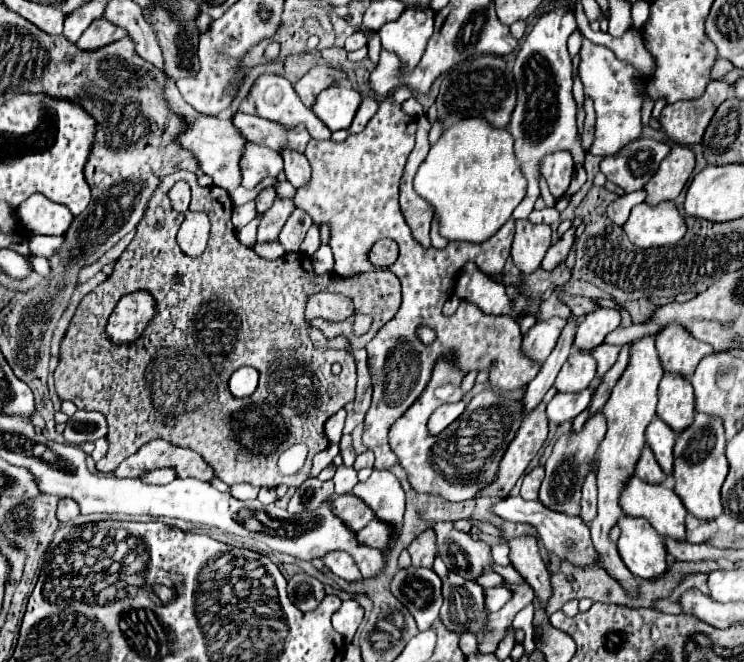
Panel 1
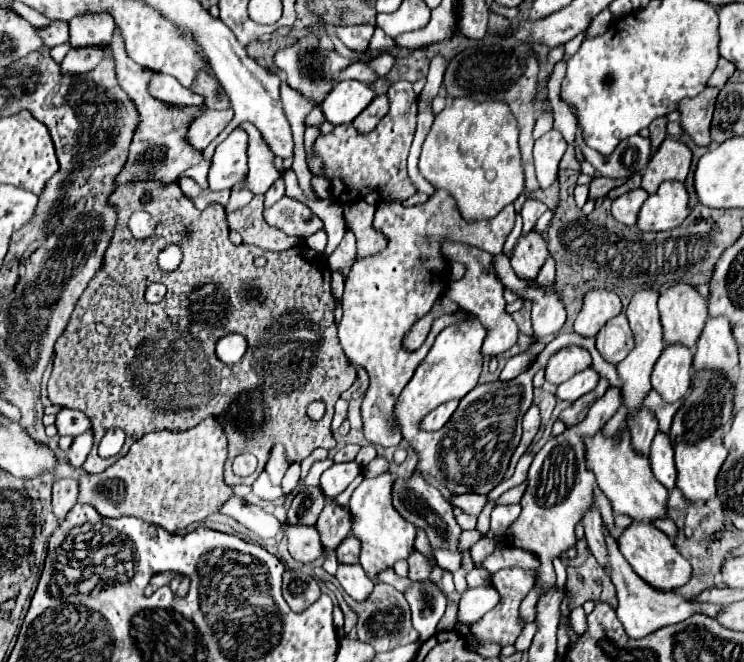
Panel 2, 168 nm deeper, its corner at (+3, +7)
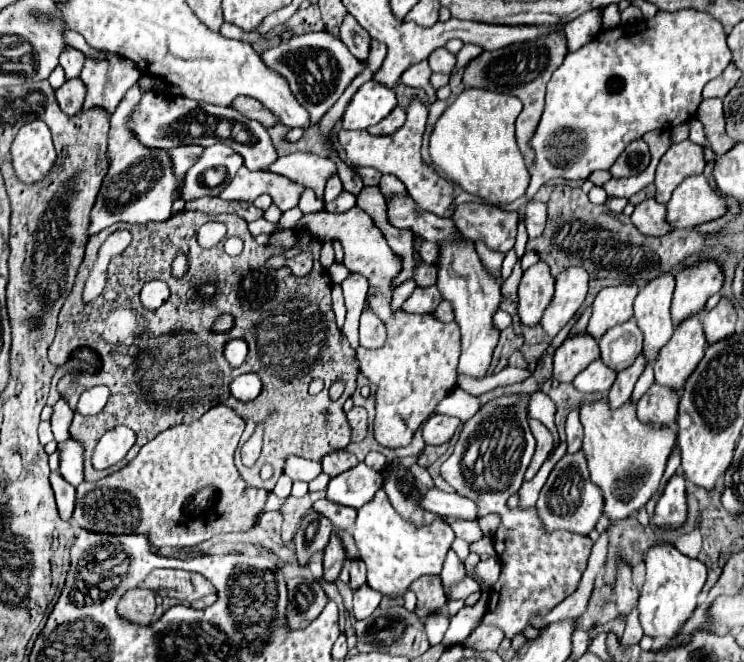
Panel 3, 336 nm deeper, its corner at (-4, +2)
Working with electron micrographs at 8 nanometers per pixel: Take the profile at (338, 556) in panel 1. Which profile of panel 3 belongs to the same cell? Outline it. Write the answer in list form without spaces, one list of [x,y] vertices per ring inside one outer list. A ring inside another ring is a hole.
[[[363,585],[363,589],[357,589],[355,595],[353,595],[353,611],[351,611],[351,615],[355,619],[369,617],[377,609],[381,599],[383,599],[381,593],[369,589],[369,585]]]

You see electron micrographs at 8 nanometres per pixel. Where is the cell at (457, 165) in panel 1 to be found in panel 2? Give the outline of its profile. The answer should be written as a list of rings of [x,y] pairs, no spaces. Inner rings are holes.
[[[452,100],[432,124],[430,134],[424,140],[420,164],[420,174],[436,188],[448,190],[456,200],[456,206],[466,222],[478,222],[494,218],[504,206],[512,204],[524,190],[524,172],[518,148],[518,128],[504,102],[474,102],[474,100]]]

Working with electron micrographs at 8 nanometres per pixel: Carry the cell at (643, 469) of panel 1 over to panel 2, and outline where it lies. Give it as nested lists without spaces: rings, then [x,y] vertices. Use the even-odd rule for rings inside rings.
[[[644,406],[634,418],[628,420],[628,424],[630,424],[630,434],[632,434],[632,448],[636,452],[640,452],[642,456],[648,456],[652,436],[658,430],[658,422],[656,422],[654,414]]]

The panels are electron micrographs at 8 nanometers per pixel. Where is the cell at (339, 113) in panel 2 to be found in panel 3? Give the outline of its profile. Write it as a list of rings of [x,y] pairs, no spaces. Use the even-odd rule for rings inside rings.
[[[367,81],[351,99],[343,115],[343,129],[367,129],[387,117],[397,105],[393,89]]]

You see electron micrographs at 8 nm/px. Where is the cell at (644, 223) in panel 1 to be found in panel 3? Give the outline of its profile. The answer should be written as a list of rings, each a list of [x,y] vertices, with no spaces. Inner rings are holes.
[[[705,175],[687,177],[667,203],[667,221],[673,229],[697,227],[727,213],[727,205],[707,183]]]

